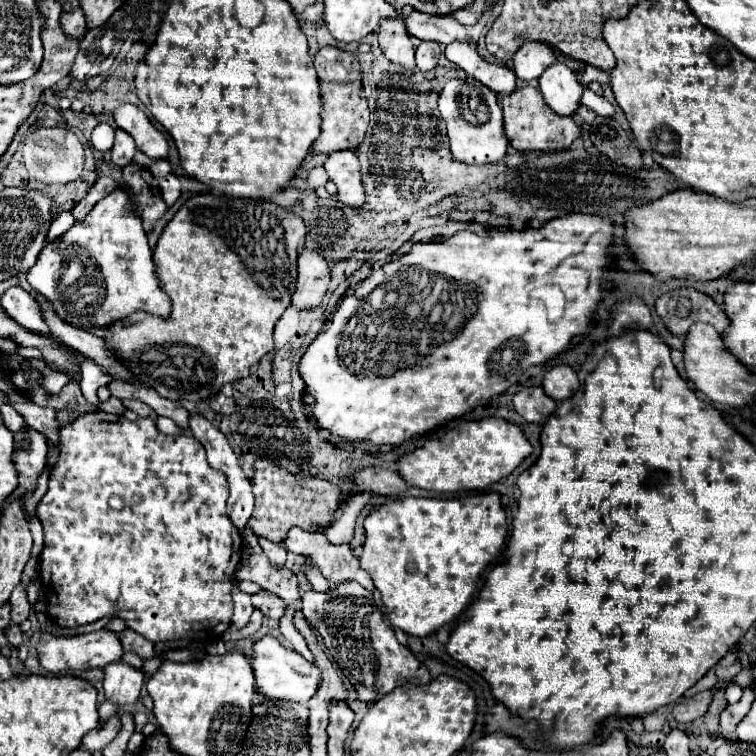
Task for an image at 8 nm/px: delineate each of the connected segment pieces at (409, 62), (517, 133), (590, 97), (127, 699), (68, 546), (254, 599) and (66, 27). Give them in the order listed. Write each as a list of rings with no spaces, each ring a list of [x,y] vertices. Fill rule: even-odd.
[[[401,19],[385,21],[379,27],[379,47],[391,63],[403,65],[409,71],[415,71],[415,47]]]
[[[533,87],[515,89],[510,95],[498,95],[503,109],[503,129],[509,139],[509,145],[517,151],[561,151],[567,149],[579,137],[579,125],[571,117],[557,115],[545,103],[542,93]]]
[[[585,89],[583,97],[581,97],[581,105],[585,105],[585,107],[591,109],[591,111],[595,111],[597,115],[605,115],[605,117],[613,115],[613,111],[615,111],[613,105],[611,105],[605,97],[595,95],[591,89]]]
[[[113,663],[105,669],[103,689],[105,699],[117,707],[131,707],[137,703],[143,685],[141,669],[133,669],[127,663]]]
[[[93,411],[81,415],[69,425],[59,429],[59,457],[49,477],[49,489],[39,501],[35,513],[43,523],[45,533],[45,547],[39,555],[39,579],[43,585],[47,613],[59,627],[79,627],[93,623],[105,615],[121,617],[127,621],[127,627],[137,631],[139,635],[147,637],[153,643],[171,641],[171,639],[215,639],[221,637],[229,625],[233,615],[233,581],[235,569],[241,561],[241,535],[235,531],[229,515],[227,515],[227,497],[229,497],[229,483],[221,471],[209,467],[205,459],[205,449],[193,435],[165,435],[157,429],[155,421],[139,417],[137,421],[129,421],[125,417],[111,417],[105,411]],[[109,497],[121,497],[125,507],[121,511],[113,511],[109,507]]]
[[[259,591],[259,593],[251,595],[251,603],[253,603],[253,607],[261,609],[263,615],[269,619],[281,619],[285,613],[285,603],[281,599],[277,599],[277,595],[267,593],[267,591]]]
[[[73,7],[61,13],[61,27],[71,37],[83,37],[85,33],[85,15],[81,7]]]

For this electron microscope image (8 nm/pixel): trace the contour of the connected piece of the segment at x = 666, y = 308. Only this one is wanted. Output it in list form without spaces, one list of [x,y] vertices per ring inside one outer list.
[[[691,287],[673,289],[661,295],[655,303],[655,311],[663,319],[665,327],[677,337],[685,337],[689,327],[695,323],[709,323],[721,335],[729,327],[725,311],[709,295],[705,297]]]

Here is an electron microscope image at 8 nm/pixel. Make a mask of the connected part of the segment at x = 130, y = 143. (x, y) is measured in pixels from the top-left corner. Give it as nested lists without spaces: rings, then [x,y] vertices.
[[[117,129],[115,131],[115,145],[111,149],[113,163],[119,165],[119,167],[125,167],[127,163],[131,163],[133,155],[135,155],[135,141],[133,141],[133,137],[129,137],[127,131]]]

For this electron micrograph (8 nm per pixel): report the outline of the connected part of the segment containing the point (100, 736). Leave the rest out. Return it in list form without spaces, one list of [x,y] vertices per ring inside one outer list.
[[[113,715],[103,729],[89,731],[89,733],[83,737],[83,747],[85,747],[87,751],[91,751],[91,753],[93,753],[93,751],[103,751],[103,749],[115,739],[115,735],[119,733],[119,729],[121,729],[119,717]]]

